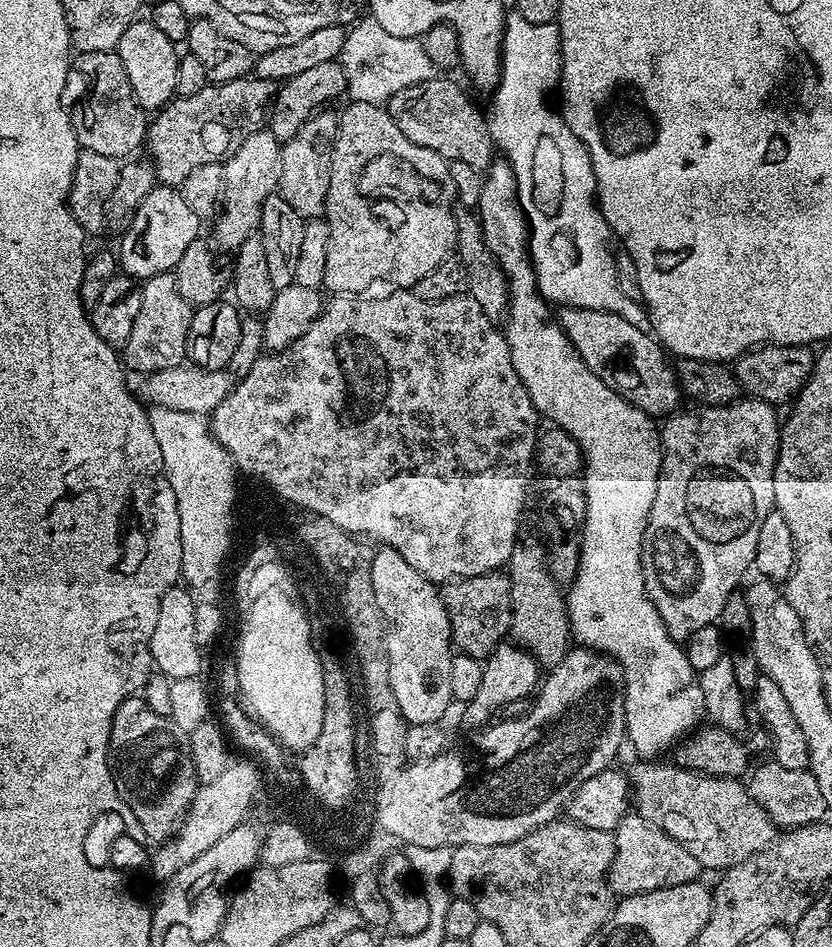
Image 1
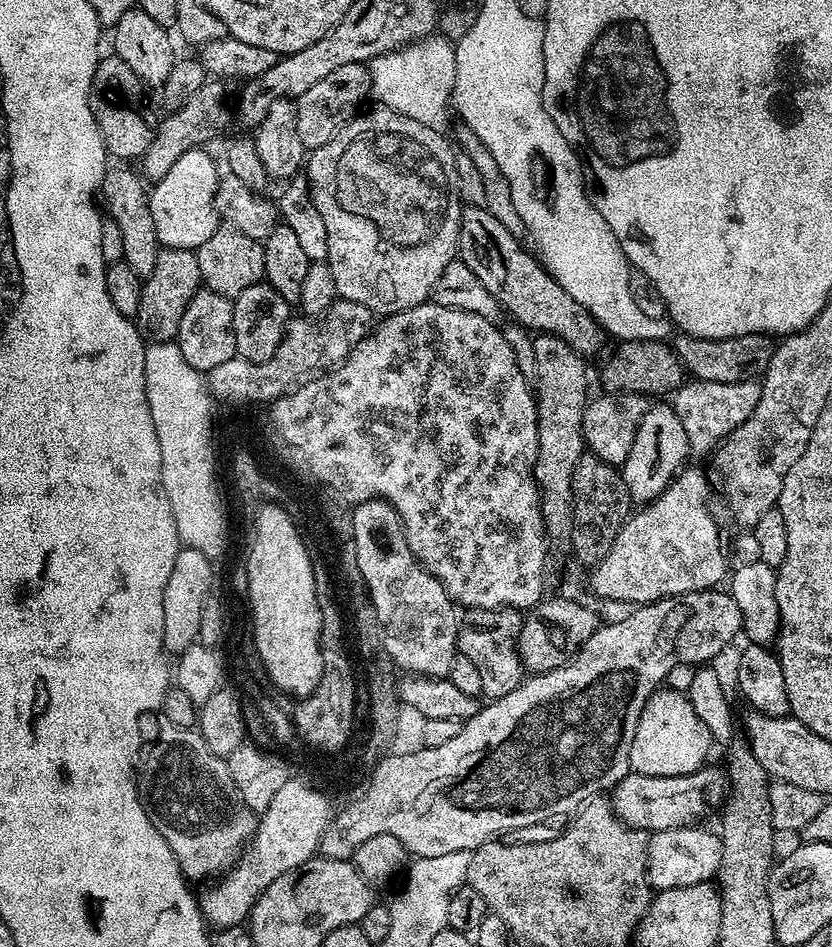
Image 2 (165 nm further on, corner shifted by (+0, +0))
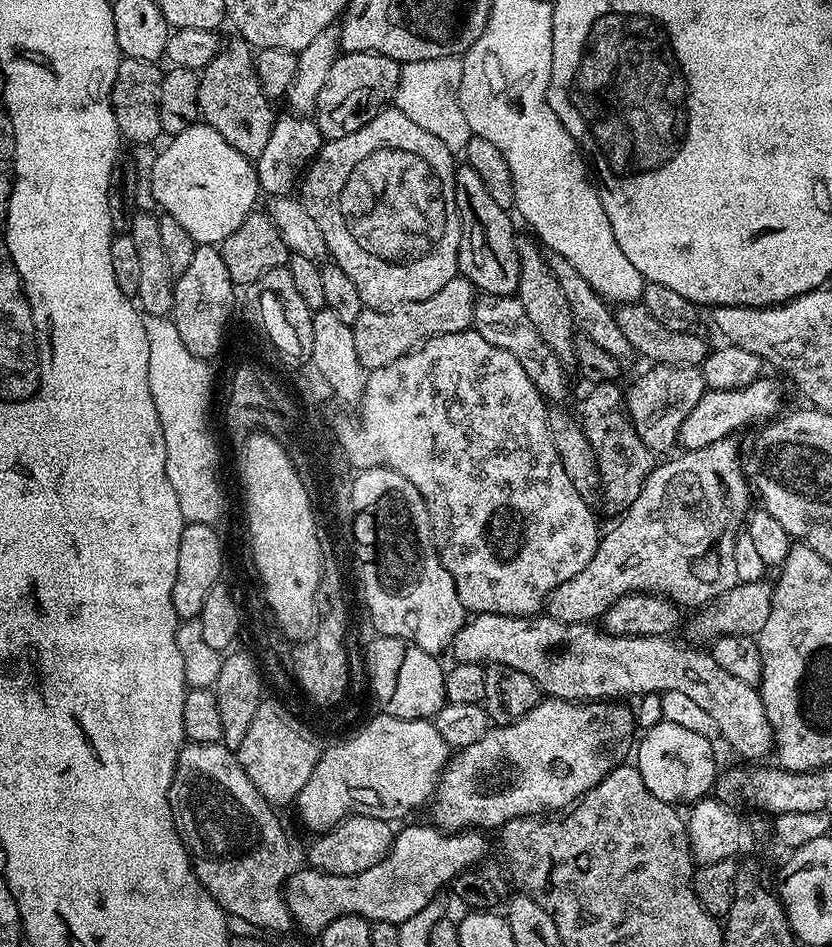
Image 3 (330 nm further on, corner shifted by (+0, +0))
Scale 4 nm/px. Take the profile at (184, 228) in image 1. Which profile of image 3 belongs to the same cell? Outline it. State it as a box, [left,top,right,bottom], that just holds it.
[152,122,262,246]

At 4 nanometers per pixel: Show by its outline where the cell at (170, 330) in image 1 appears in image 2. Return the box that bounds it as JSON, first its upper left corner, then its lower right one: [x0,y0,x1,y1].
[134,247,202,342]

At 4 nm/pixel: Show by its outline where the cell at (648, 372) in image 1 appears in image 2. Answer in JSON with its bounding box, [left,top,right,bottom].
[458,207,606,358]

